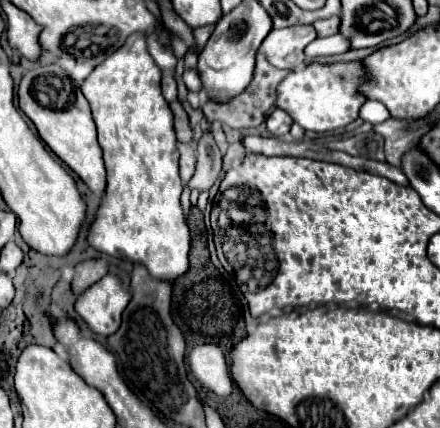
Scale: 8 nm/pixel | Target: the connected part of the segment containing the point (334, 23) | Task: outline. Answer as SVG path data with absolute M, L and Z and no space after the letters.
M333 16L333 18L329 18L329 20L317 20L317 22L313 24L313 28L317 30L317 36L319 36L319 38L337 34L337 32L339 32L339 16Z

